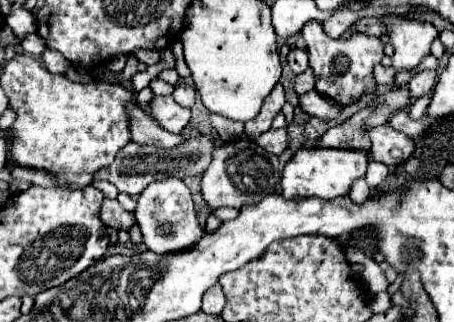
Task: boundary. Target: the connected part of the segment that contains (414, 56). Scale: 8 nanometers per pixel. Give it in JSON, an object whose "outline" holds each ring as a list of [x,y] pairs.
{"outline":[[[386,16],[390,28],[390,40],[394,46],[392,68],[414,70],[430,54],[430,44],[438,36],[436,28],[426,22],[406,20],[404,16]]]}

